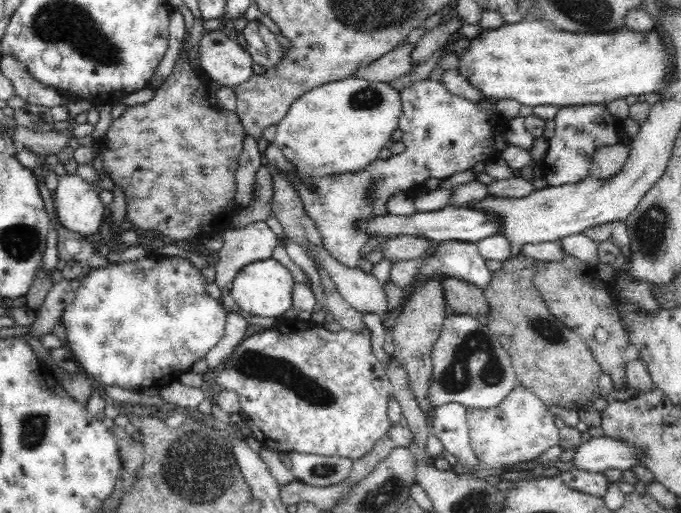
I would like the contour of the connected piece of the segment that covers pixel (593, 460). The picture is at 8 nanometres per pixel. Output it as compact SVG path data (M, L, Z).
M592 438L580 444L572 458L572 470L606 474L608 470L630 470L640 464L640 454L632 446L624 446L620 440Z

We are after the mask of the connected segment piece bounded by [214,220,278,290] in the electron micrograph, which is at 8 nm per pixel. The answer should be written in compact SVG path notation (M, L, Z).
M262 220L238 230L226 228L220 236L224 238L224 248L220 250L220 260L214 268L214 284L220 290L230 290L234 276L238 276L246 264L272 258L272 250L278 246L276 234Z

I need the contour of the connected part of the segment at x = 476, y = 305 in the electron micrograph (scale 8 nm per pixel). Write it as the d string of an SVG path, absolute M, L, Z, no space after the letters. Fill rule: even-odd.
M444 278L442 290L444 290L446 306L456 310L458 314L472 314L476 320L488 324L490 306L488 306L480 286L458 280L458 278Z

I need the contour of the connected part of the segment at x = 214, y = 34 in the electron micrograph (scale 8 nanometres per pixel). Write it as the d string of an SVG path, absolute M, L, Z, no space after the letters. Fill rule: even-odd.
M212 30L206 32L200 42L200 72L224 88L234 90L246 84L260 70L252 60L252 54L240 46L230 32Z

